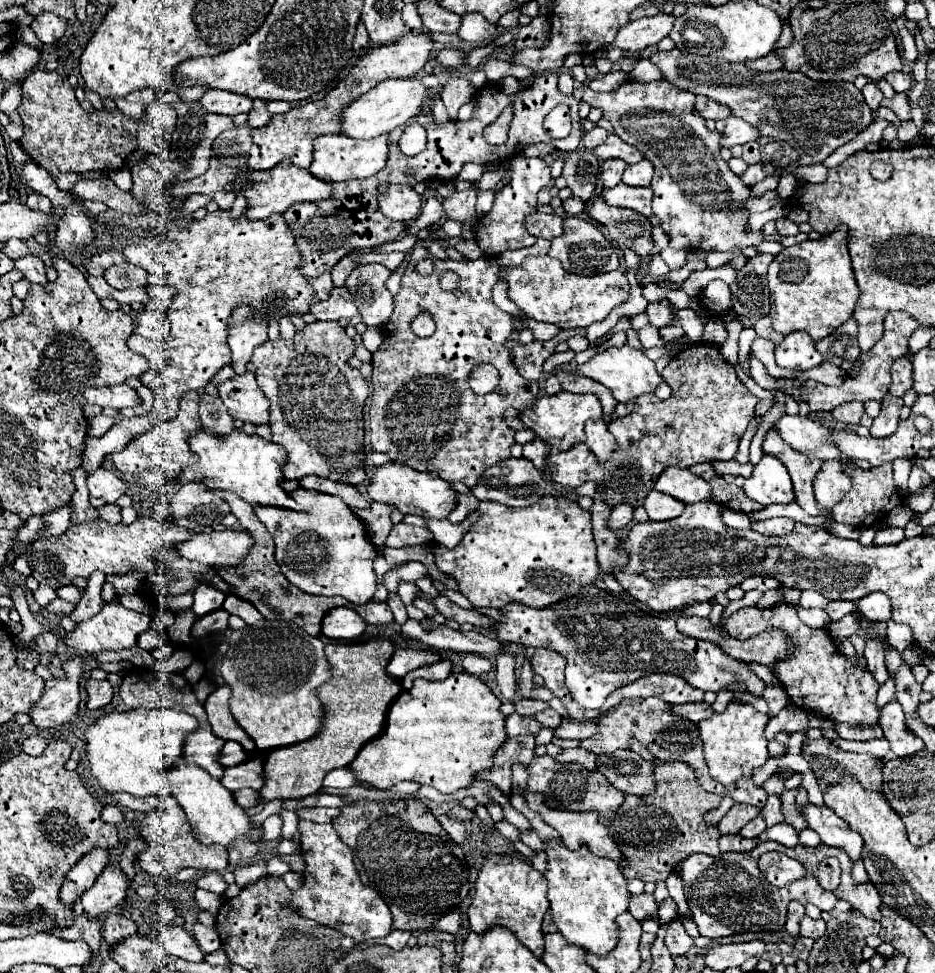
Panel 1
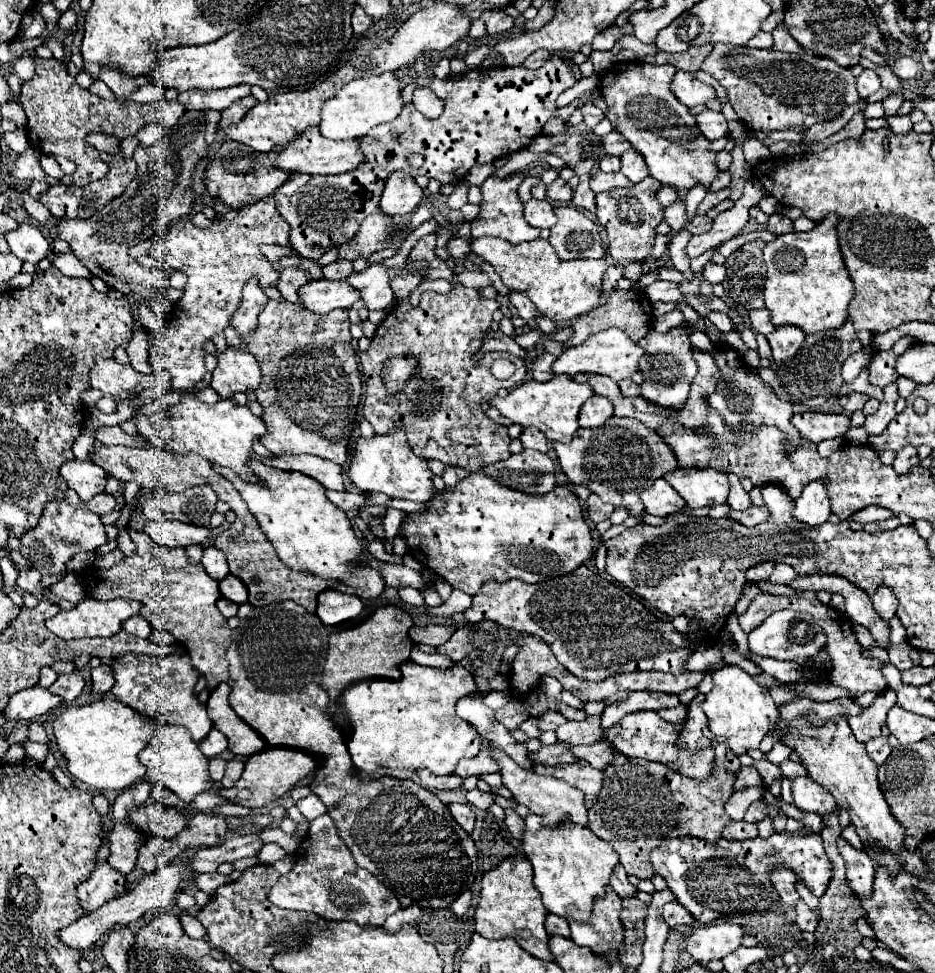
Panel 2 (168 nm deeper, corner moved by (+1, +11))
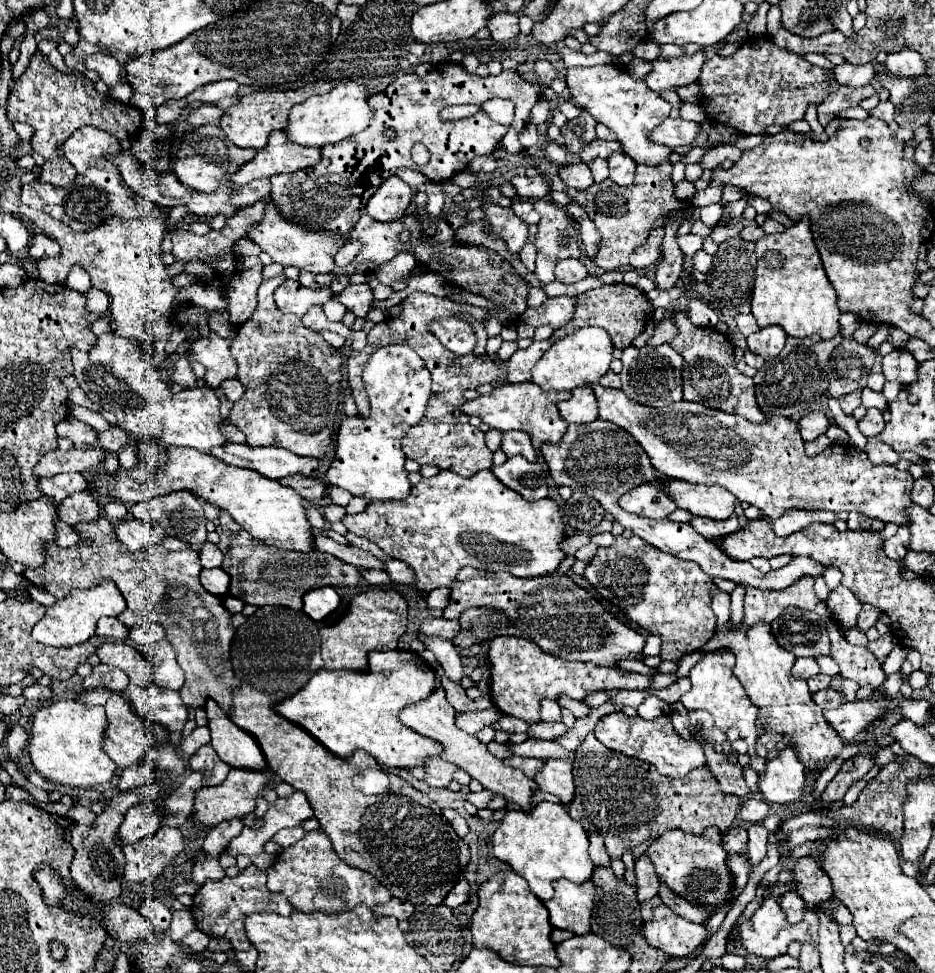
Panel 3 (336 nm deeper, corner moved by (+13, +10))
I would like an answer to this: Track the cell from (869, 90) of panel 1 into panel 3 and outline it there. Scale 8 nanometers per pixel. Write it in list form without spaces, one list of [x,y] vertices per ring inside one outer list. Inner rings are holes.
[[[844,62],[844,64],[840,64],[840,66],[834,66],[832,74],[834,74],[834,78],[836,78],[842,86],[858,88],[858,86],[866,86],[866,84],[872,82],[874,66],[872,66],[872,64],[854,66],[854,64],[850,64],[850,62]]]

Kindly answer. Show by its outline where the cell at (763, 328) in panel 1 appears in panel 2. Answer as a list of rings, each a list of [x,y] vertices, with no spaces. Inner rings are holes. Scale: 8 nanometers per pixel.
[[[752,309],[750,311],[750,323],[756,333],[768,335],[776,329],[776,325],[770,321],[770,311],[768,309]]]

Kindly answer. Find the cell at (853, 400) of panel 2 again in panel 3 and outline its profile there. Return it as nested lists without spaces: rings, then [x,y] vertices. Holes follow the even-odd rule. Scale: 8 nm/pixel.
[[[856,390],[856,392],[852,392],[852,394],[846,394],[844,398],[838,398],[838,402],[840,402],[844,414],[852,416],[852,412],[860,406],[860,390]]]

